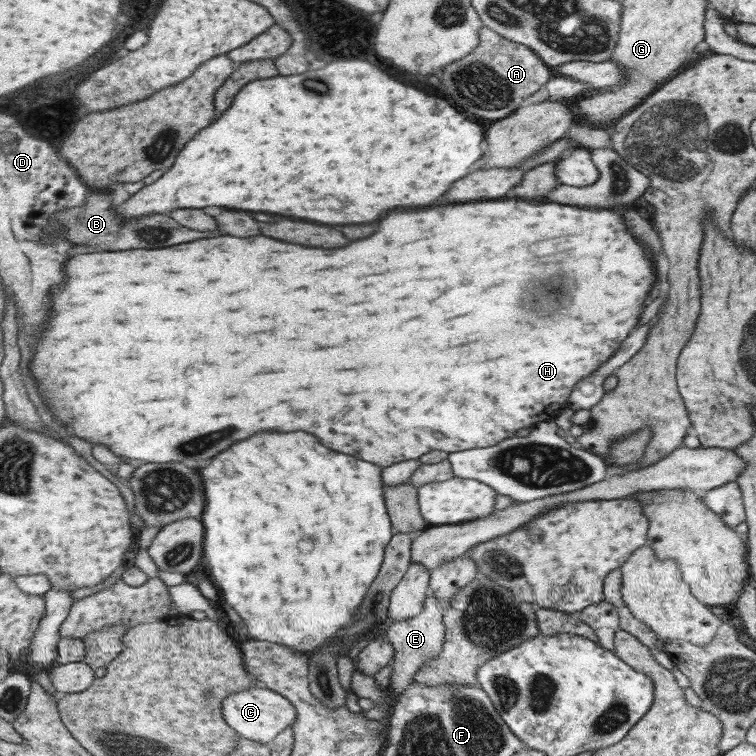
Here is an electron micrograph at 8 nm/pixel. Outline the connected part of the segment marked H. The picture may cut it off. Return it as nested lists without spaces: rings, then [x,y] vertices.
[[[509,198],[405,212],[391,210],[387,218],[381,220],[375,234],[341,250],[307,248],[267,236],[219,236],[149,252],[129,250],[79,254],[71,260],[71,282],[55,294],[55,318],[39,344],[37,358],[33,362],[39,386],[47,396],[55,398],[55,406],[61,410],[59,418],[73,422],[77,437],[91,445],[104,444],[113,454],[140,464],[185,462],[193,456],[199,460],[213,458],[231,448],[235,442],[261,432],[305,430],[315,434],[325,446],[331,446],[331,450],[339,450],[385,468],[406,460],[417,460],[433,450],[450,454],[495,446],[517,436],[523,428],[534,428],[540,422],[553,421],[557,411],[569,405],[575,386],[607,364],[621,344],[639,327],[647,298],[657,284],[657,272],[649,256],[649,248],[633,236],[623,214],[613,208],[587,210],[553,201],[551,204],[533,204],[525,199]]]

